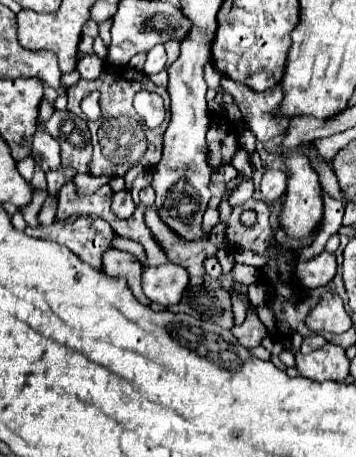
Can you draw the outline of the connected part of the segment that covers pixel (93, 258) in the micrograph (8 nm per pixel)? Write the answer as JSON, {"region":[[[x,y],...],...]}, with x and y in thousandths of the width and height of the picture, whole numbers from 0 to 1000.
{"region":[[[216,475],[211,484],[154,484],[132,497],[76,497],[76,514],[104,523],[138,523],[194,540],[228,571],[267,589],[284,589],[284,558],[306,545],[317,505],[306,488],[261,475]]]}

